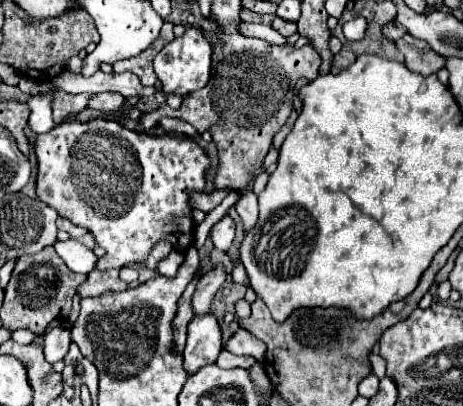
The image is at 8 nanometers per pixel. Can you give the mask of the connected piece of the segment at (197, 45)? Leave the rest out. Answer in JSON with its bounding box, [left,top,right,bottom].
[153,27,212,95]

